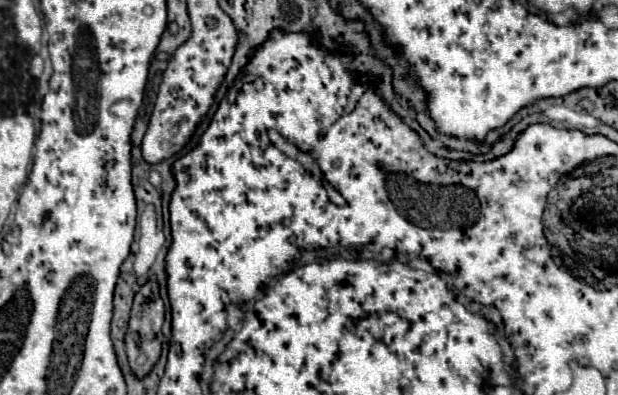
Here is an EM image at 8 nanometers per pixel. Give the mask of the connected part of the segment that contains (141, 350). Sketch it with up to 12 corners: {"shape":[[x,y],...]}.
{"shape":[[149,280],[125,334],[129,368],[145,378],[161,354],[165,304]]}

